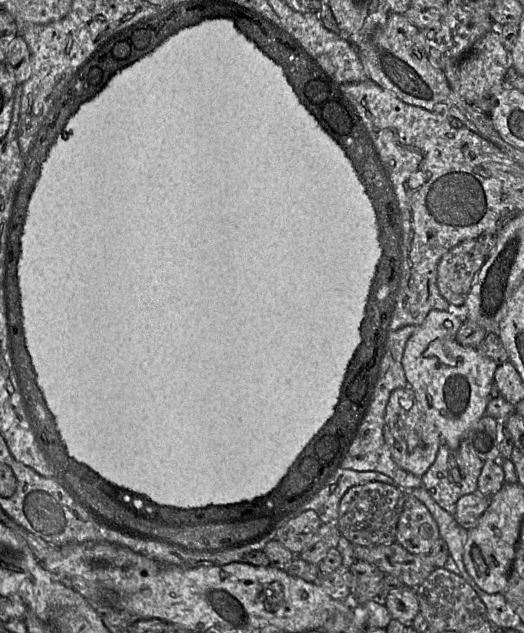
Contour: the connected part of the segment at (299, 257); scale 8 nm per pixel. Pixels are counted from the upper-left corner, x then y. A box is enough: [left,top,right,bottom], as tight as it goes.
[17,20,380,509]

